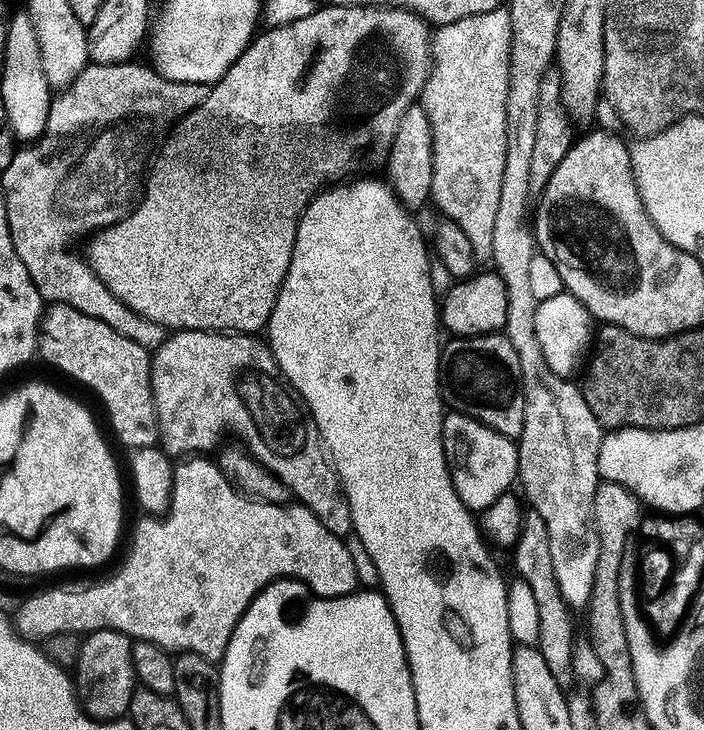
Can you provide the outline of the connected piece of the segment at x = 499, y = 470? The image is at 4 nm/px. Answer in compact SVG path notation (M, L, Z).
M452 410L444 417L444 454L448 458L454 490L458 490L458 498L462 498L473 513L483 513L500 495L507 493L517 479L519 454L513 437L498 434L462 412Z

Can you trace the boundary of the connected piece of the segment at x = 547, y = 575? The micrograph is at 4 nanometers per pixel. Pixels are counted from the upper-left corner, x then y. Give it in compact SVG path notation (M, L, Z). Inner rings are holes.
M529 511L523 517L523 528L514 547L516 554L516 568L519 579L525 580L534 590L534 598L538 603L538 622L542 622L540 643L538 645L542 658L546 658L546 666L550 666L550 674L561 682L572 676L572 654L574 639L572 640L572 616L570 607L563 600L557 586L554 570L551 568L550 542L547 540L547 528L536 511Z

